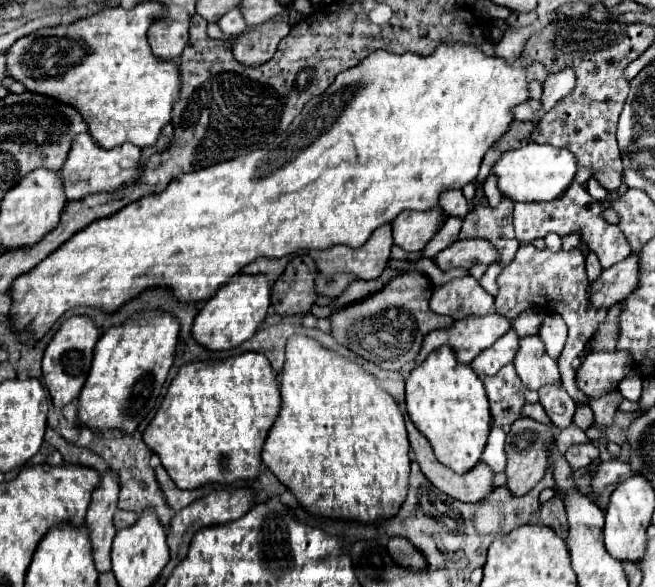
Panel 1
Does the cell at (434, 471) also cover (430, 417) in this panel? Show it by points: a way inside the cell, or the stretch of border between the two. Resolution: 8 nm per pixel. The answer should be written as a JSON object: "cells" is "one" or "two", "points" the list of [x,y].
{"cells":"two","points":[[406,413],[414,423],[414,426],[428,439],[438,462],[443,463],[444,466],[462,475],[472,470],[480,462]]}

